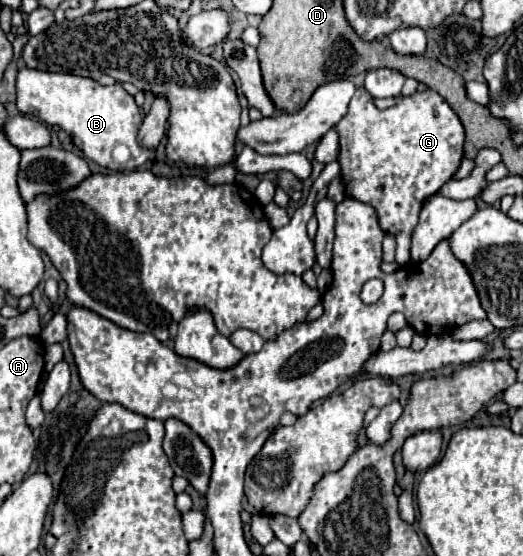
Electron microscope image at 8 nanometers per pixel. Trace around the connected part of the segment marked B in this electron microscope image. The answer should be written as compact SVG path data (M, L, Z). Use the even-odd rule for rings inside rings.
M21 68L17 72L17 108L21 114L39 118L49 126L57 124L59 128L63 128L71 136L73 144L85 154L85 158L109 170L135 170L149 158L155 158L153 150L141 148L135 140L143 116L133 96L127 94L121 84L101 86L97 80L75 74L53 74ZM117 144L127 144L127 148L131 150L131 158L125 164L127 168L123 168L121 164L115 166L111 158L111 152Z

